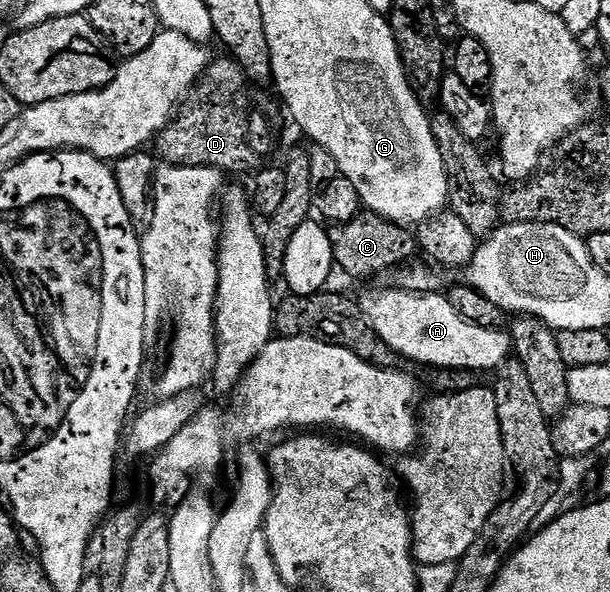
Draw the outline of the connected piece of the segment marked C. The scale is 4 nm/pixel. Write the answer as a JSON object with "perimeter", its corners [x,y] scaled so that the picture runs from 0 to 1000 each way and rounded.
{"perimeter":[[[602,356],[590,358],[566,380],[546,378],[538,387],[538,402],[549,453],[577,468],[610,468],[615,461],[633,459],[634,454],[648,456],[674,443],[680,436],[675,432],[685,427],[685,409],[664,382],[644,380],[631,367]]]}

